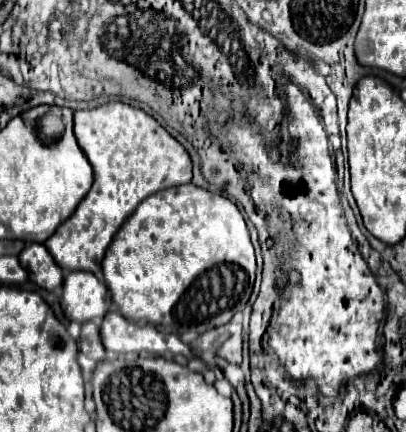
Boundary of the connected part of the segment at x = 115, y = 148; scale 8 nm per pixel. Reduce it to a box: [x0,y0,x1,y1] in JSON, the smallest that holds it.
[44,103,192,279]

